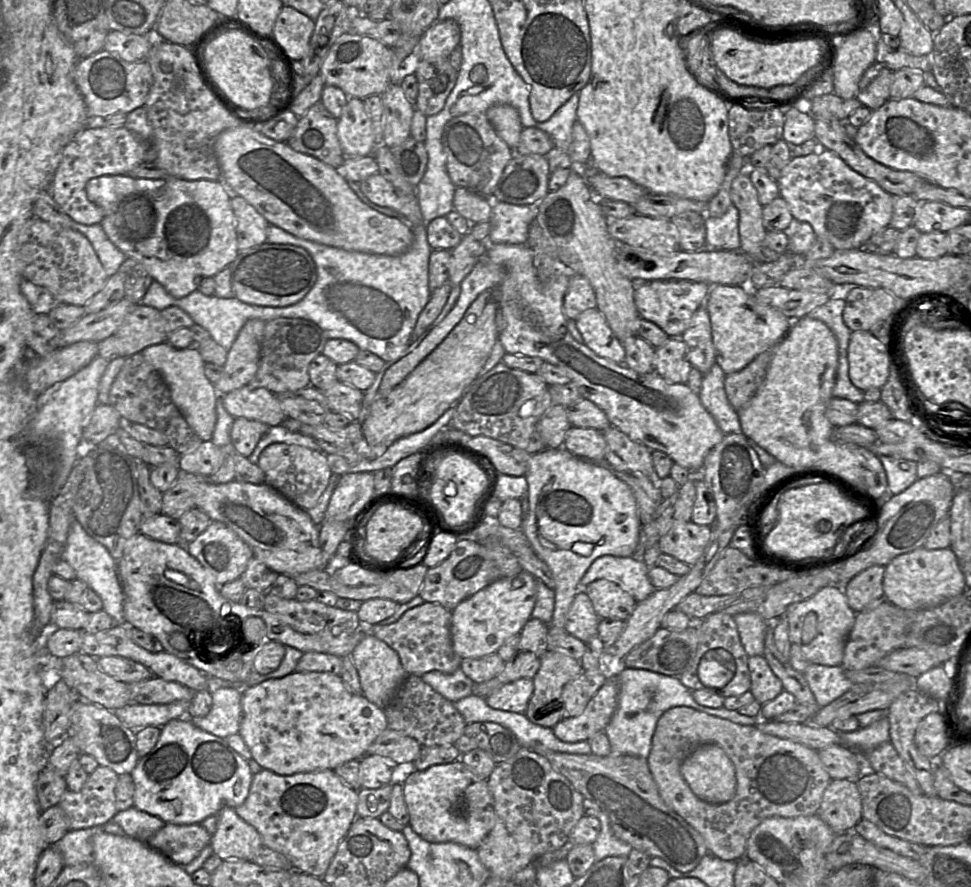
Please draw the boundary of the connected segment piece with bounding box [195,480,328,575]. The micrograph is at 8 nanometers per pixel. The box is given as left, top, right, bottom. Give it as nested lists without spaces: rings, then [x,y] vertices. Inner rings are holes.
[[[206,480],[198,487],[195,505],[204,511],[212,521],[222,522],[234,531],[249,545],[255,558],[278,574],[297,575],[311,570],[328,568],[328,561],[319,544],[319,526],[312,521],[307,510],[297,508],[291,500],[266,482],[253,484],[233,480],[223,484],[214,484]]]

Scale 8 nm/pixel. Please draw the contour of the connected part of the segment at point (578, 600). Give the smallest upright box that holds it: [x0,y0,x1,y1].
[565,589,600,643]

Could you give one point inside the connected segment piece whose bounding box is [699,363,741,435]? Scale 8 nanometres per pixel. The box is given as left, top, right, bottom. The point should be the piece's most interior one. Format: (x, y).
(712, 395)

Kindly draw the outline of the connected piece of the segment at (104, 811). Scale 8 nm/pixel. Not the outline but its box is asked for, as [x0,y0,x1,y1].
[58,765,119,830]

